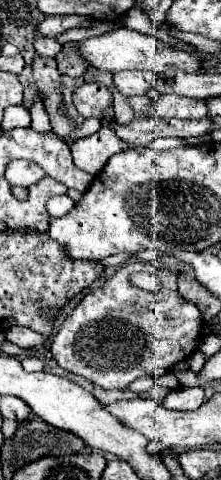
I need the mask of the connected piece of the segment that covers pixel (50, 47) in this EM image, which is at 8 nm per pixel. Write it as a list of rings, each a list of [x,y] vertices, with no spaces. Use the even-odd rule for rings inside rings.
[[[36,28],[36,34],[34,34],[34,48],[40,56],[48,56],[48,58],[54,58],[58,52],[60,52],[60,44],[56,38],[46,38],[40,34],[40,30]]]

